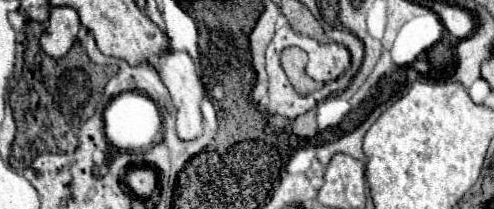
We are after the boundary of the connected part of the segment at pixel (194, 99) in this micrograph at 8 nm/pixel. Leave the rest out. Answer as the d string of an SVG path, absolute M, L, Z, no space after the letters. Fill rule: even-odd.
M169 48L167 52L161 52L157 56L157 72L159 72L163 84L169 88L173 104L177 106L177 134L179 134L179 138L183 138L183 140L197 138L203 130L201 128L201 110L199 110L201 98L203 98L203 86L197 78L193 60L189 58L187 52L179 52L175 48Z

